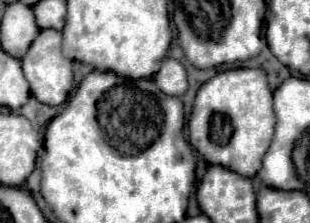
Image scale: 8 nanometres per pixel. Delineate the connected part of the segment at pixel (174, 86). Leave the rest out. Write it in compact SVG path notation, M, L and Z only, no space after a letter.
M167 57L161 65L161 69L153 75L153 81L157 83L157 87L161 91L165 91L165 95L183 95L187 91L187 73L185 73L185 67Z

